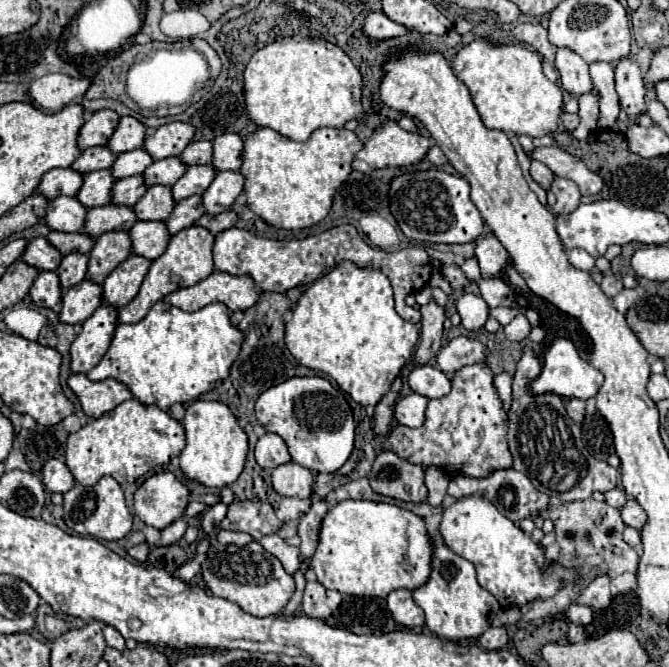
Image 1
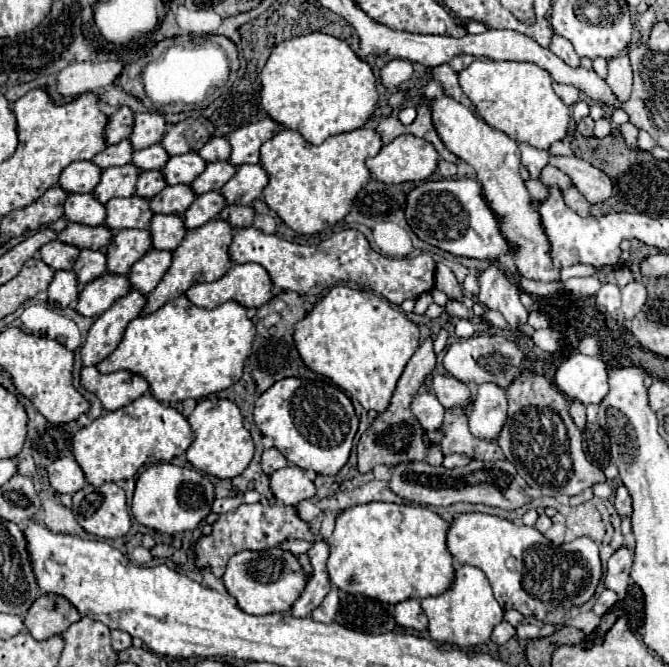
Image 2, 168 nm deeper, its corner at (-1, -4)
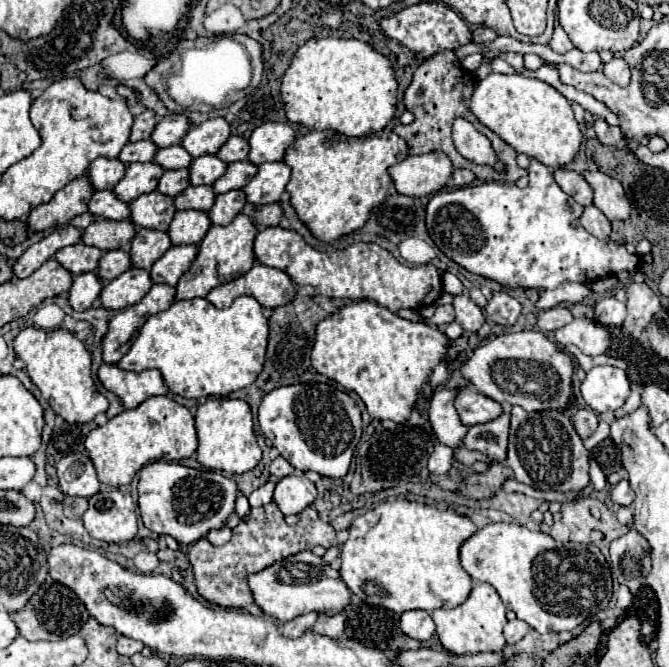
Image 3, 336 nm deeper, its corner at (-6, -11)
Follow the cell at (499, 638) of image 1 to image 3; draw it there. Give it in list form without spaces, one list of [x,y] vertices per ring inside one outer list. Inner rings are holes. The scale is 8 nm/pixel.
[[[508,620],[508,624],[504,626],[504,636],[506,636],[506,642],[508,644],[516,644],[518,640],[524,638],[524,634],[530,630],[530,626],[524,622],[524,620]]]

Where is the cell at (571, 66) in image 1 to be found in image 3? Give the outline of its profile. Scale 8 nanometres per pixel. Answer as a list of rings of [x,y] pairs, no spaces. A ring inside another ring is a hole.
[[[560,24],[554,28],[554,34],[552,34],[552,40],[550,40],[548,46],[550,46],[554,52],[558,52],[558,54],[564,54],[564,52],[568,52],[568,50],[574,48],[572,42],[570,42],[570,38],[568,38],[568,34],[564,32],[564,28],[562,28]]]

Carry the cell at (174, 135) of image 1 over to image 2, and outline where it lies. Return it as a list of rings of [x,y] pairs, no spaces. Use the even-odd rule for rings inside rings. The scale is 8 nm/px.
[[[189,117],[177,125],[171,125],[161,139],[161,147],[169,155],[183,155],[189,151],[199,151],[213,135],[213,125],[203,117]]]

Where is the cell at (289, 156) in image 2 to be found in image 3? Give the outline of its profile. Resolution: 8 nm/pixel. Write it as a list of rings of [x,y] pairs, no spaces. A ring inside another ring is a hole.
[[[392,130],[364,138],[348,138],[336,132],[308,132],[288,148],[284,162],[292,168],[288,182],[290,202],[300,220],[318,240],[332,242],[366,224],[370,212],[386,200],[392,190],[388,168],[408,158],[408,144]]]

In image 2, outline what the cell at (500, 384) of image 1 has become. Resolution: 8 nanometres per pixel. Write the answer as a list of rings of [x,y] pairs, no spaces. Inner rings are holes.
[[[493,383],[477,387],[473,409],[469,411],[469,429],[475,437],[495,439],[507,419],[505,389]]]

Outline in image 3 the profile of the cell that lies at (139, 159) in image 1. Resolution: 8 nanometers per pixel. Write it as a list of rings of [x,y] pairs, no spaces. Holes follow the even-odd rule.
[[[178,144],[178,146],[160,148],[158,154],[154,156],[154,162],[164,166],[166,170],[178,170],[178,168],[188,168],[192,164],[192,156]]]

